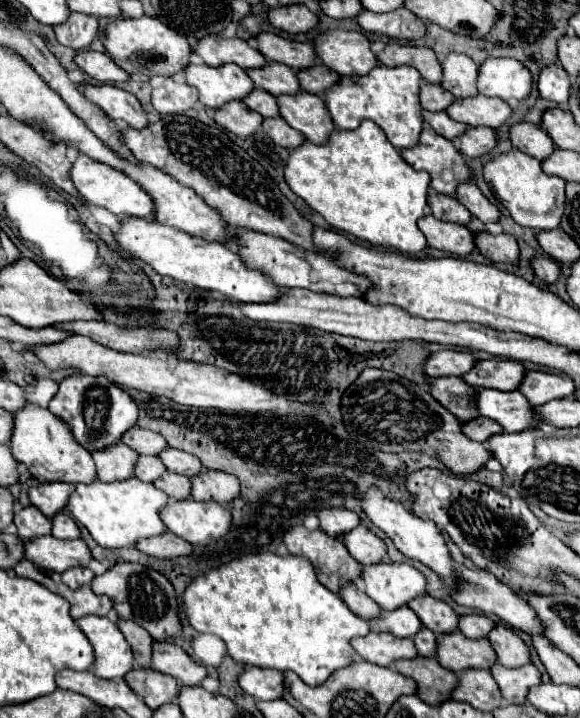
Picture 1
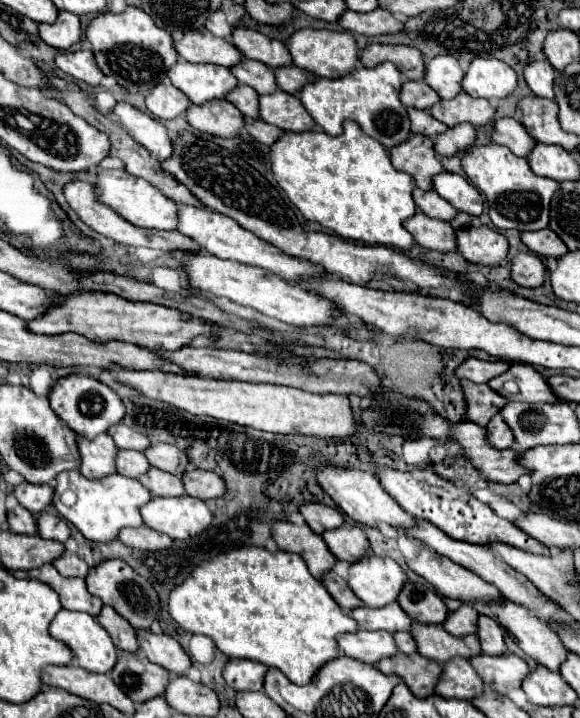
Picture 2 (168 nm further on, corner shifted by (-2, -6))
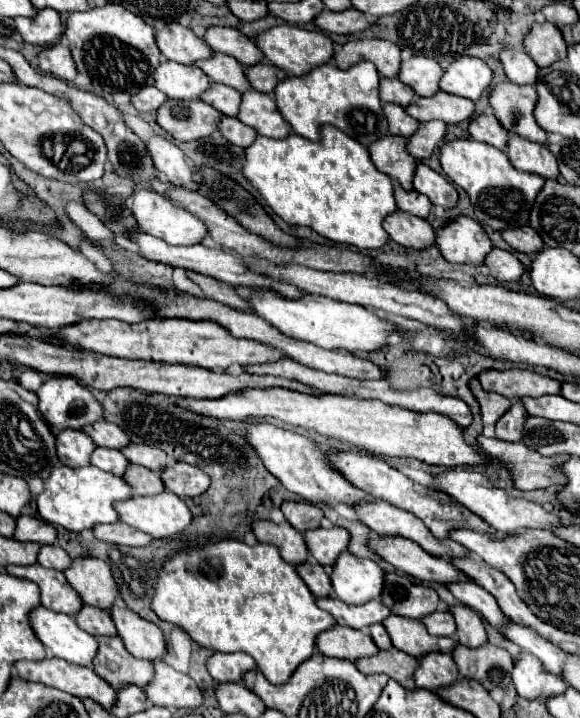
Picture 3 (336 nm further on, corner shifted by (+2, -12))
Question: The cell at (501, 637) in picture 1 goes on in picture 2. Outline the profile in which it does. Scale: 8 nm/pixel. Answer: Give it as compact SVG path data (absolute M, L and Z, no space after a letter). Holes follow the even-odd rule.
M480 614L480 620L478 620L478 634L480 638L480 646L482 646L482 652L488 654L488 656L502 656L508 652L508 646L502 638L502 628L496 620Z

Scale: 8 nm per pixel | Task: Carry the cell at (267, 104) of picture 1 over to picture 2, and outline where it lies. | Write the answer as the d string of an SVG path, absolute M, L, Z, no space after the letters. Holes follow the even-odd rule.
M238 84L228 96L226 100L230 100L244 116L248 118L260 118L260 106L258 106L258 94L256 90L252 90L250 86L244 86L244 84Z

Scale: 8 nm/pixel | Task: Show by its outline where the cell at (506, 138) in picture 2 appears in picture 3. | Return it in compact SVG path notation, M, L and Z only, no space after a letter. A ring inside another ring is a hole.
M478 114L478 116L474 116L470 120L470 124L468 124L468 132L478 142L486 142L486 144L496 146L498 150L506 150L508 132L500 126L496 116L492 116L492 114Z

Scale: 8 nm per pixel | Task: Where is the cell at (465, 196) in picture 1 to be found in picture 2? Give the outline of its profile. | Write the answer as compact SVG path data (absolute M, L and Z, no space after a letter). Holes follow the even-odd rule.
M442 172L434 176L434 190L460 212L466 212L470 216L480 216L484 212L480 192L460 174Z

